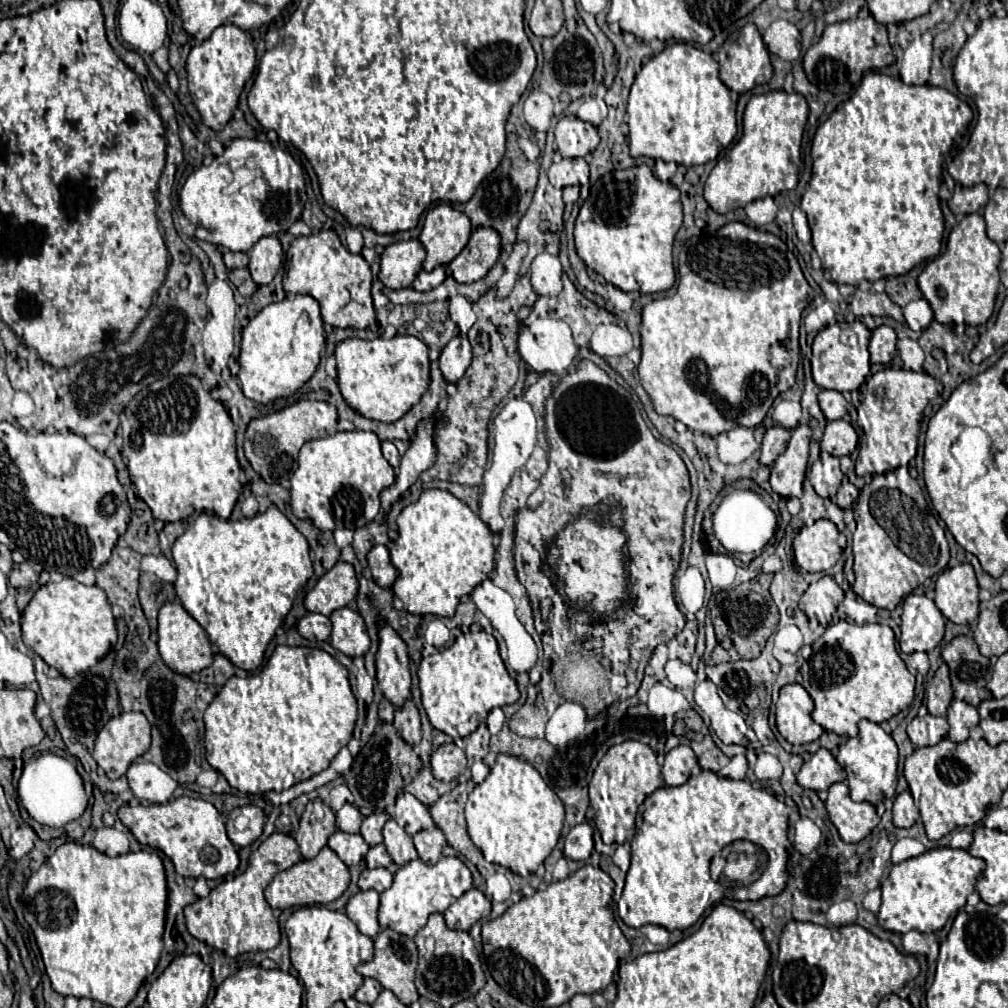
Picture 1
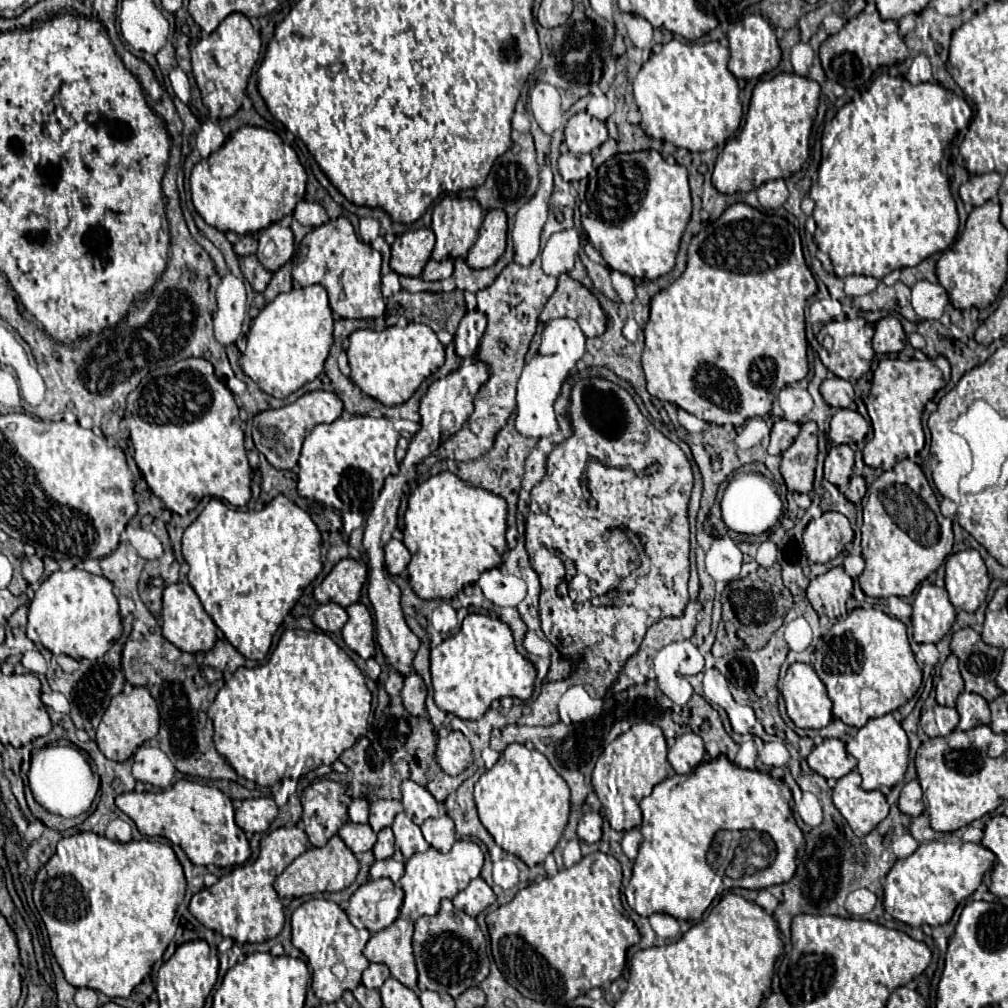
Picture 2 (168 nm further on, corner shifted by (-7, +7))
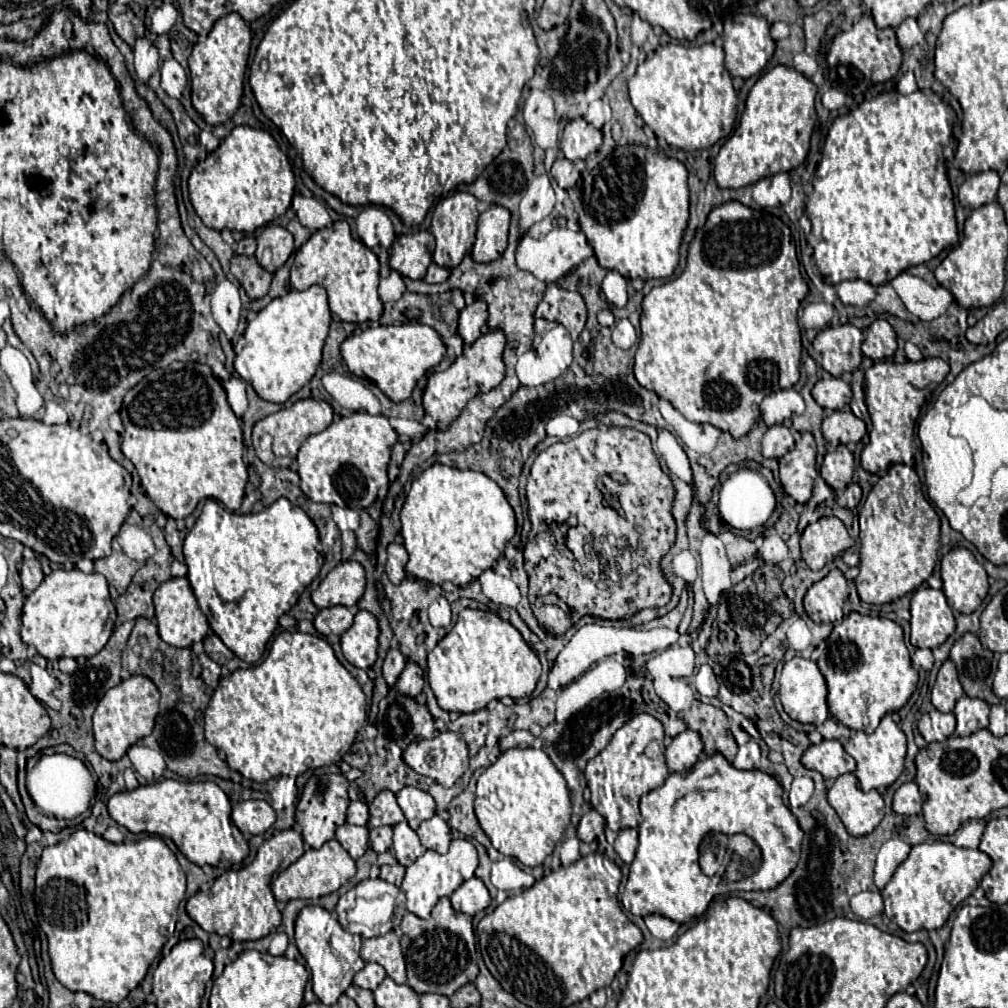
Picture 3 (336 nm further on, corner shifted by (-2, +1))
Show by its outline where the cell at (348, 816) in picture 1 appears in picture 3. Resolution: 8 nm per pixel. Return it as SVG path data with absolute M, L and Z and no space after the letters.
M351 801L347 809L347 823L351 825L367 825L369 821L369 811L363 801Z

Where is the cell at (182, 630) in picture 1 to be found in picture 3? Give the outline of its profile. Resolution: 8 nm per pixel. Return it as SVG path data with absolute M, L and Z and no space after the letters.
M171 577L169 581L161 583L155 589L153 605L155 605L155 619L157 619L159 635L165 643L175 645L175 647L191 647L193 643L201 641L207 635L209 631L207 617L201 613L187 577Z

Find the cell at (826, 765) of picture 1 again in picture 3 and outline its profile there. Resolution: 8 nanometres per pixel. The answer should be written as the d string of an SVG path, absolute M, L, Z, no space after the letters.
M823 739L819 745L811 745L803 753L801 763L807 769L819 771L825 779L837 779L843 773L855 771L855 759L835 739L831 739L831 741Z

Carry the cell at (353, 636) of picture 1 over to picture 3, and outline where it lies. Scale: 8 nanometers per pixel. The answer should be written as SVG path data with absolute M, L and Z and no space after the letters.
M359 611L353 625L341 635L341 649L345 659L359 667L369 669L377 661L379 649L379 621L369 611Z

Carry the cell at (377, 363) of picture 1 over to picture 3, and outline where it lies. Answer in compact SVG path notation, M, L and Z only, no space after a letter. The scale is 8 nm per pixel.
M405 323L397 327L379 325L347 337L341 345L341 357L353 375L369 379L391 401L399 403L401 399L409 399L413 387L427 373L427 369L441 363L445 357L445 345L433 327L423 323Z

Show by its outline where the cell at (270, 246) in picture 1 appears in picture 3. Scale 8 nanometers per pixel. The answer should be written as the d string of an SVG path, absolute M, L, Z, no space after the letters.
M267 225L257 237L257 261L269 271L275 273L293 253L293 235L279 225Z

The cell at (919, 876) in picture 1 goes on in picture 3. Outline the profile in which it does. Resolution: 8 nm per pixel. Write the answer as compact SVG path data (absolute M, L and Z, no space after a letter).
M919 843L913 845L909 857L897 867L891 881L881 889L885 915L903 931L941 929L949 913L965 901L979 885L979 879L991 869L991 859L979 849L955 847L953 843Z

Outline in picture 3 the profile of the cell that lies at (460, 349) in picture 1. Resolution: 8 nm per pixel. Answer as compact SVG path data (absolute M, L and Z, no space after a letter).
M475 299L471 305L467 305L459 315L459 335L465 343L473 343L487 323L487 303L483 299Z

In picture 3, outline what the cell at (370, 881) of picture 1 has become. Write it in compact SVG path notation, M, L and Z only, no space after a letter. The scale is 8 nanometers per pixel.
M383 865L381 867L381 879L389 881L389 883L395 883L397 887L401 885L403 877L405 877L405 869L401 865Z

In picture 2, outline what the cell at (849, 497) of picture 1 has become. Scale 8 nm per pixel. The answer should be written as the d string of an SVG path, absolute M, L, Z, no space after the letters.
M852 475L845 497L854 504L859 504L867 492L867 484L863 477Z

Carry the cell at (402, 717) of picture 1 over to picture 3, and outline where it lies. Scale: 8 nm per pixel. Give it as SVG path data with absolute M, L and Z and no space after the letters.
M407 661L405 669L397 679L397 691L401 691L403 695L417 697L421 689L423 689L423 669L415 661Z

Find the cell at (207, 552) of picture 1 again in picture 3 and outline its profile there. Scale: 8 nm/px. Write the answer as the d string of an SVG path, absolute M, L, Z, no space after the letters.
M285 497L277 499L271 507L265 507L259 513L247 515L229 513L213 499L205 501L201 515L183 545L185 563L189 567L187 579L211 629L239 659L247 663L257 663L261 659L267 641L277 627L277 619L297 603L305 587L319 575L317 545L319 533L315 523L301 507L293 505Z

